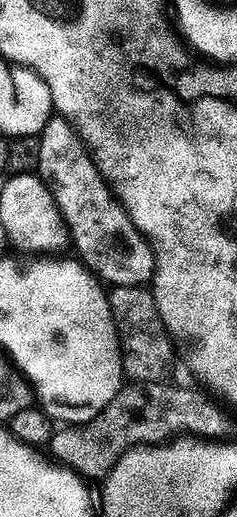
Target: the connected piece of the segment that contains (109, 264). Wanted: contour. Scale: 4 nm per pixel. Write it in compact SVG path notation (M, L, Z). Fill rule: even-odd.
M52 115L51 120L43 127L43 131L37 137L39 141L39 167L37 175L42 180L43 185L53 194L57 206L63 215L63 221L67 227L67 235L70 243L75 244L74 255L100 281L106 282L111 286L147 286L151 283L151 275L155 269L155 255L147 240L133 226L129 214L119 205L115 195L101 178L97 166L93 162L90 152L83 145L83 140L73 130L69 121L62 116Z

